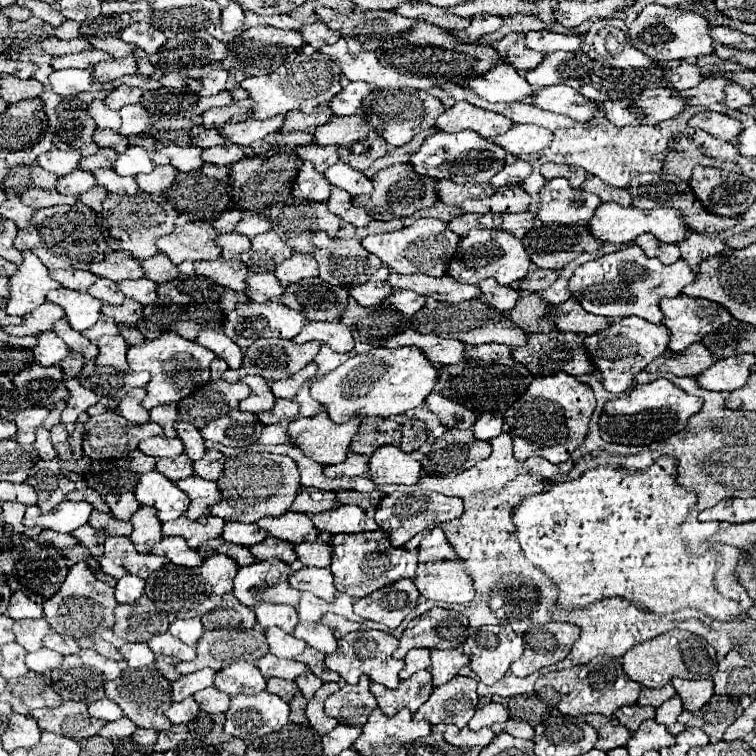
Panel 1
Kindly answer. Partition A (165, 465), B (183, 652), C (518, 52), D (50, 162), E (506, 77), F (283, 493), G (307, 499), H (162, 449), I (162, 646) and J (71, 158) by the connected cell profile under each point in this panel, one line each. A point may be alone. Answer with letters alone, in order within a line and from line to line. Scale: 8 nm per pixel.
A
B I
C
D J
E
F
G
H

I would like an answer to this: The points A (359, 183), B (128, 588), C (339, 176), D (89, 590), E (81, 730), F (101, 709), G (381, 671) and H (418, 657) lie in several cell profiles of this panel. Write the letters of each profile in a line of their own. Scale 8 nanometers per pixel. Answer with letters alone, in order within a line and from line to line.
A C
B
D
E
F
G
H

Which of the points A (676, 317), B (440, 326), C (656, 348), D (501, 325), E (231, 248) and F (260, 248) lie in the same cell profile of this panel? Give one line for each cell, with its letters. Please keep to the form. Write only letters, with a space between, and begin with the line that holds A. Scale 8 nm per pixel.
A
B D
C
E
F

